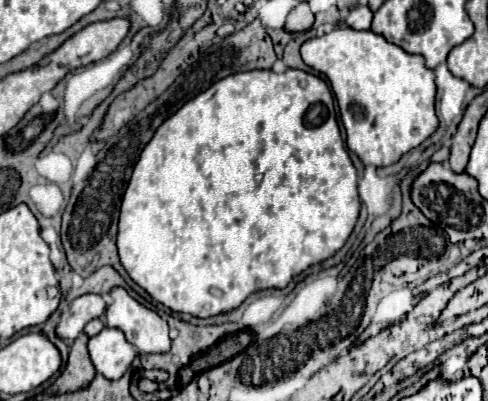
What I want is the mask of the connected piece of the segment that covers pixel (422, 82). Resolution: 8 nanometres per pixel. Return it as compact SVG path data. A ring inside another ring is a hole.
M336 26L334 30L310 38L302 44L302 60L316 72L328 76L334 96L340 108L340 120L346 128L348 148L364 162L372 166L388 166L396 162L404 152L422 144L438 126L434 114L434 72L426 68L420 54L408 54L400 46L388 42L382 34L372 30L354 30L350 26Z

